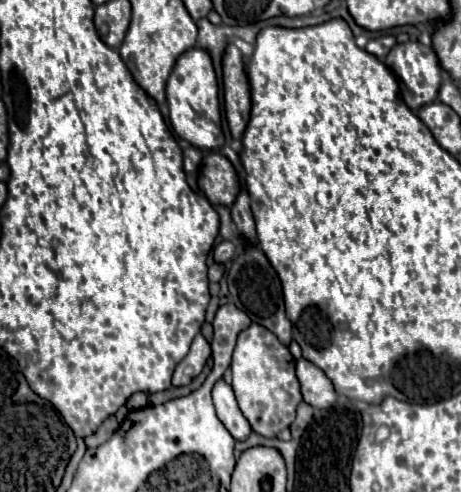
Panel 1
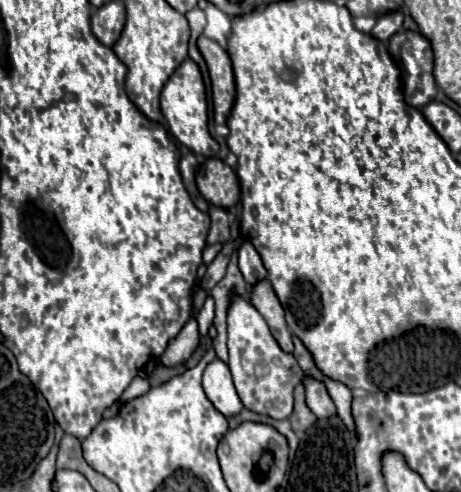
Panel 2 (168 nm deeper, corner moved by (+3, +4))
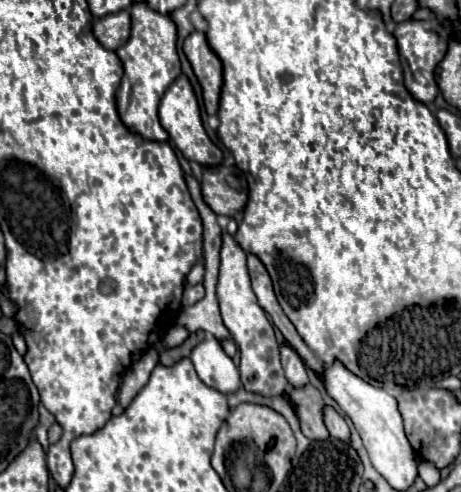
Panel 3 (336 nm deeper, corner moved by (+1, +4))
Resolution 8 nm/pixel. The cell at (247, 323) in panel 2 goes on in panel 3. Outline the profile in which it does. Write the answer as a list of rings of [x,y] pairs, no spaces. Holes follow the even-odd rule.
[[[222,232],[222,248],[220,248],[220,272],[216,284],[216,296],[222,310],[222,320],[226,328],[232,332],[232,338],[242,354],[240,360],[240,380],[246,390],[260,392],[264,396],[282,396],[288,380],[280,366],[280,350],[276,344],[274,328],[266,318],[266,312],[258,306],[256,296],[250,286],[248,268],[246,268],[246,252],[238,246],[234,236]]]

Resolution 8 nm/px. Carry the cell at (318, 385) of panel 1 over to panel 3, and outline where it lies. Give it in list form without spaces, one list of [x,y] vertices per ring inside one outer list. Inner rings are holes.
[[[330,406],[324,408],[324,422],[326,422],[326,428],[332,438],[350,444],[350,428],[348,428],[346,420],[338,412],[334,412]]]

